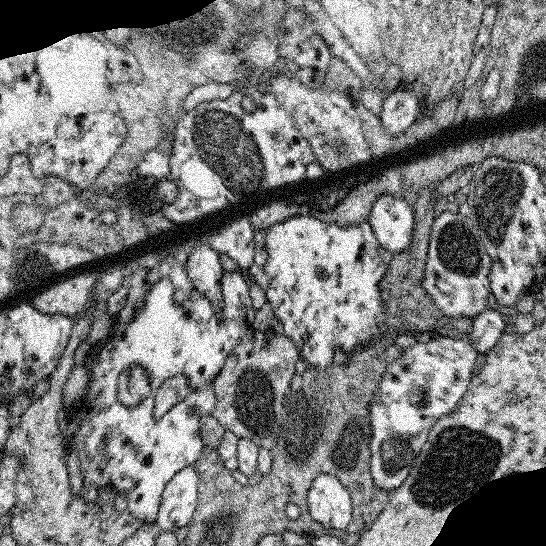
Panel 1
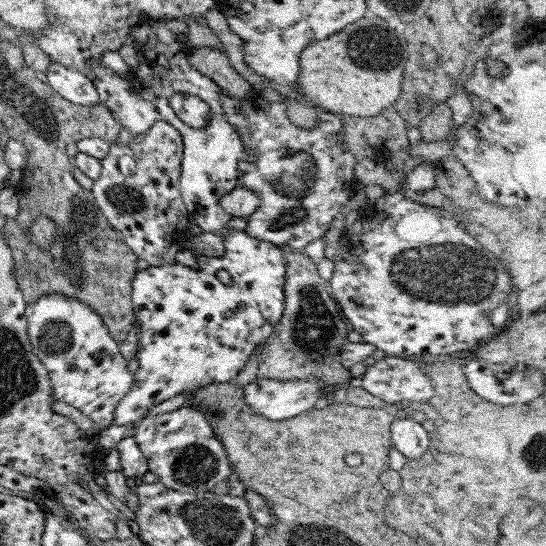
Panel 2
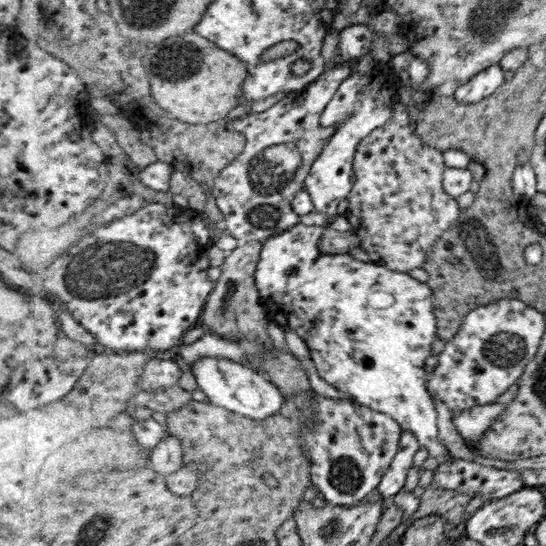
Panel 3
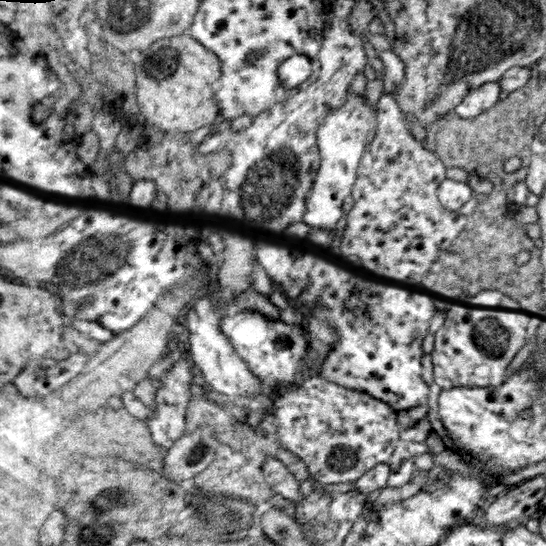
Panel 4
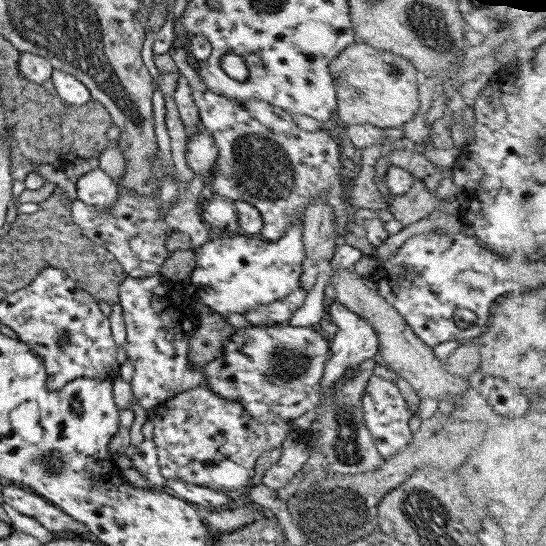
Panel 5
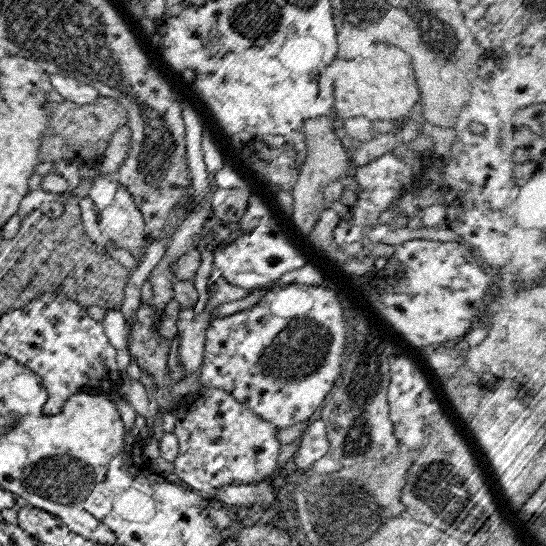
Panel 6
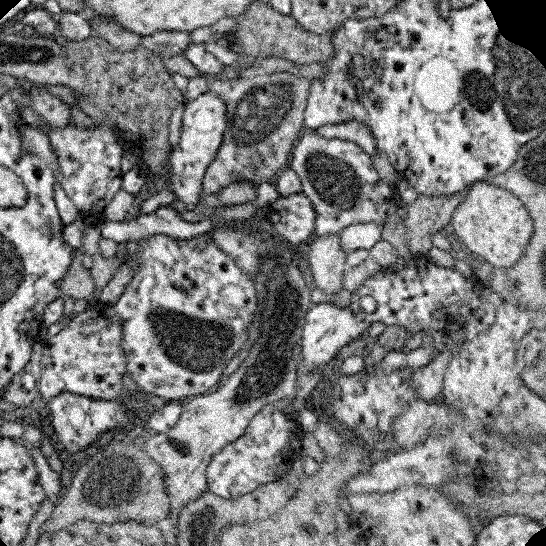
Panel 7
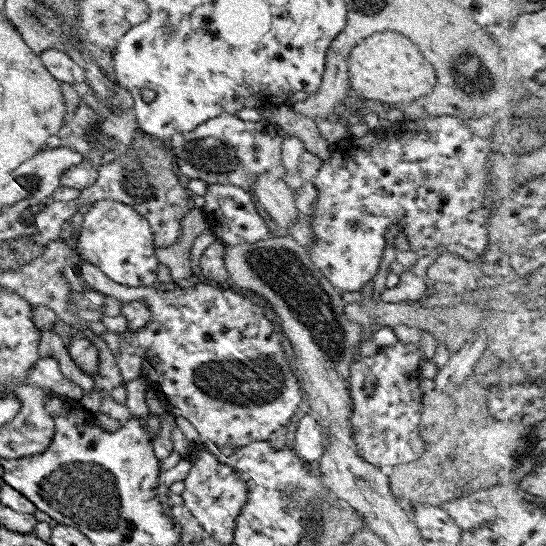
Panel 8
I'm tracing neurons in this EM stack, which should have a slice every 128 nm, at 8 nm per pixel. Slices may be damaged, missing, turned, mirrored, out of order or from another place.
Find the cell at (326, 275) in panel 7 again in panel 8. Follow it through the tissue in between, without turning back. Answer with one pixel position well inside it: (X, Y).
(270, 190)

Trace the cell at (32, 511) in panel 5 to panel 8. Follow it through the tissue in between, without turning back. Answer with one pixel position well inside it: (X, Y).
(65, 538)

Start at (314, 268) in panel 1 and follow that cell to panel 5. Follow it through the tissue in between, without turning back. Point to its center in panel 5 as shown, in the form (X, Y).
(234, 272)

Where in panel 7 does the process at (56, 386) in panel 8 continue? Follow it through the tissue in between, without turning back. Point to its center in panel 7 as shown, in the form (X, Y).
(33, 139)

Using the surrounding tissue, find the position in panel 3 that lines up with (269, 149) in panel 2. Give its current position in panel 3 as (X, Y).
(279, 149)

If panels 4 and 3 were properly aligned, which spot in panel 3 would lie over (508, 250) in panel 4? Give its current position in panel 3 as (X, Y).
(514, 249)

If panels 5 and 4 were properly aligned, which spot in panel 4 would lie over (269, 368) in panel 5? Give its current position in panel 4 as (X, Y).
(281, 357)

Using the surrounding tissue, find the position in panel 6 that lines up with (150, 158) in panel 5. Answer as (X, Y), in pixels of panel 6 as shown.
(164, 154)

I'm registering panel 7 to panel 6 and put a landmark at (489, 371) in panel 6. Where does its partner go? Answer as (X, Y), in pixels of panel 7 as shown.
(355, 509)

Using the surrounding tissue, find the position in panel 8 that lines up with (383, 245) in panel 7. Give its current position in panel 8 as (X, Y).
(312, 168)

